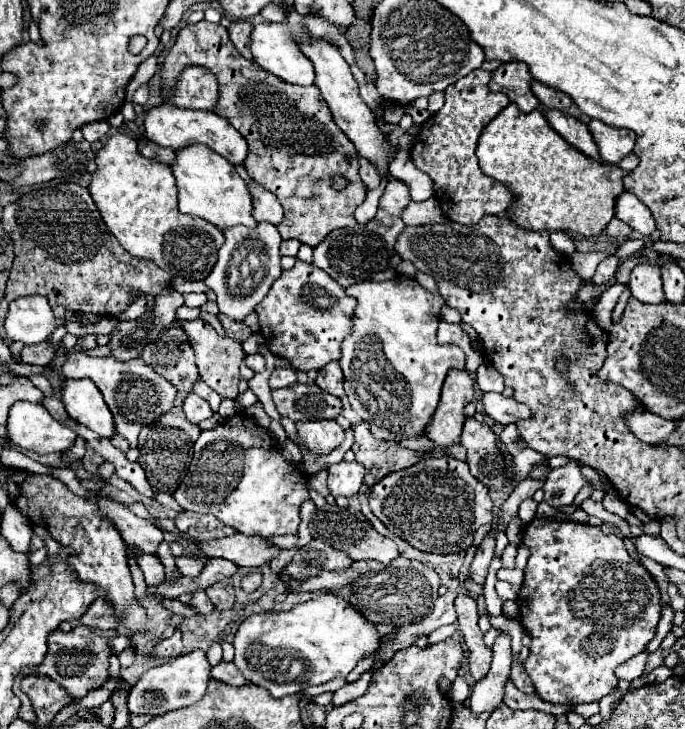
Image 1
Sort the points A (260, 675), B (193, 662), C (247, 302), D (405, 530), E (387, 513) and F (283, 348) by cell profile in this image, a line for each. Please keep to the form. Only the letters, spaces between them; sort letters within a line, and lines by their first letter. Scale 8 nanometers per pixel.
A
B
C
D E
F

